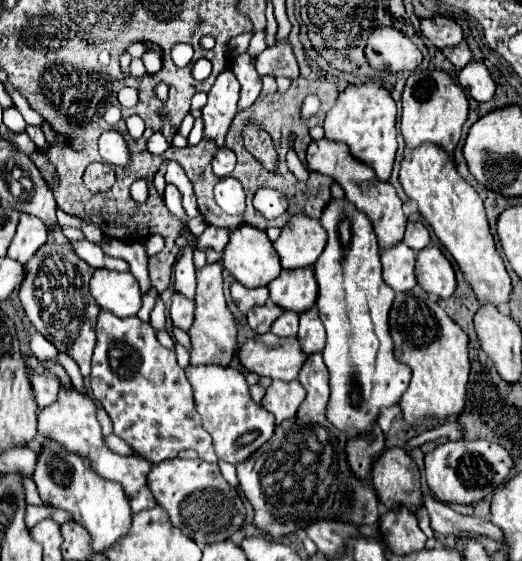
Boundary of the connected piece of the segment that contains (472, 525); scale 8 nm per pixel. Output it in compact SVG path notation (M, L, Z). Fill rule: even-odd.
M423 496L423 506L427 508L427 512L431 516L431 528L437 534L443 534L443 536L451 536L451 534L453 536L487 536L487 538L493 538L493 540L505 544L505 540L503 540L505 536L503 536L501 528L497 528L493 522L471 518L471 516L461 516L433 496Z

